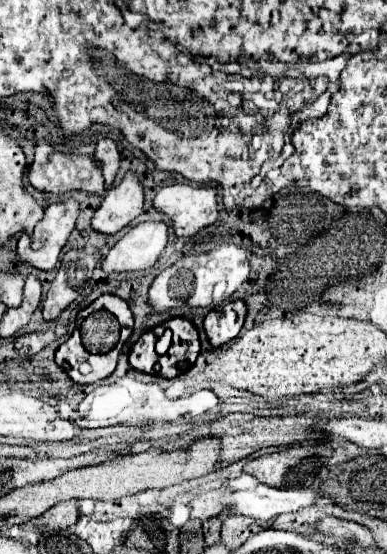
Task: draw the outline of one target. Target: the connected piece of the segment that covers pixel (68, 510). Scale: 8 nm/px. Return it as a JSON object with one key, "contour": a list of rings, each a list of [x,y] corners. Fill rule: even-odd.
{"contour":[[[66,501],[66,503],[60,503],[58,507],[52,507],[48,513],[40,515],[38,519],[34,519],[32,525],[36,525],[36,527],[46,527],[48,525],[48,533],[56,533],[56,531],[68,529],[76,521],[78,521],[76,501]]]}

